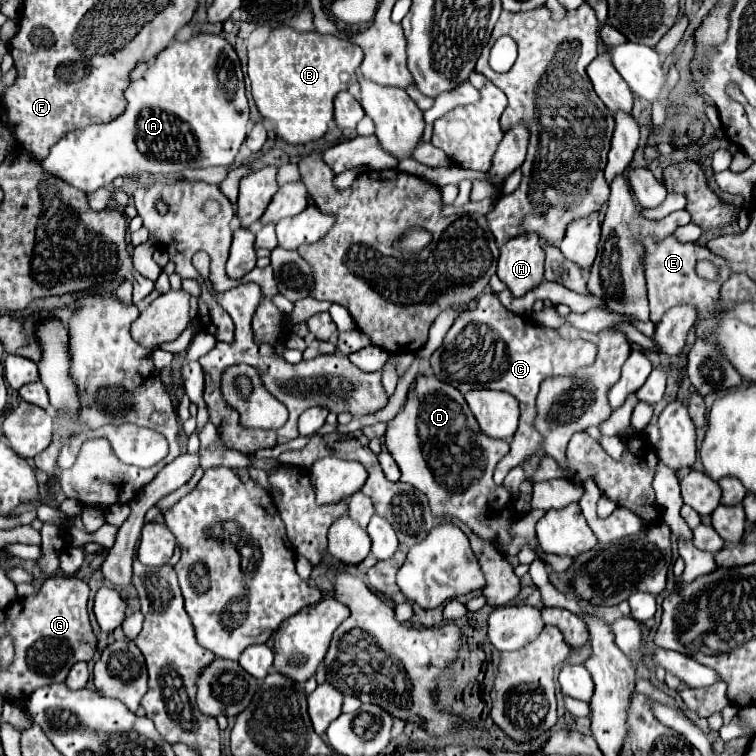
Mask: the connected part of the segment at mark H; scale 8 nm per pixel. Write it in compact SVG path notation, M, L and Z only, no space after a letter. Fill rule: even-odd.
M519 235L501 247L497 275L515 297L523 297L543 281L543 261L539 235Z

